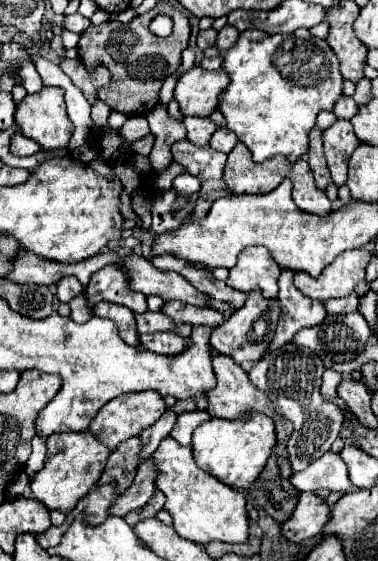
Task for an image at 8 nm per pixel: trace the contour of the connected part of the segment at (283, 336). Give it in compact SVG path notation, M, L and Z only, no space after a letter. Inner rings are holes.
M285 269L279 277L279 327L273 339L273 349L279 349L283 343L287 343L299 329L303 327L315 327L319 325L327 309L323 303L313 301L305 297L299 289L293 289L293 271Z

